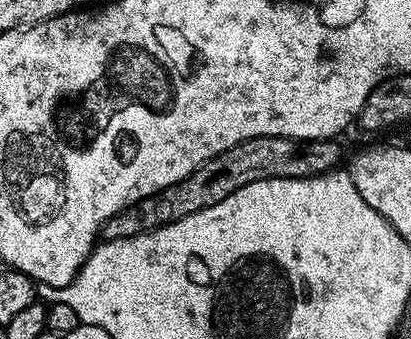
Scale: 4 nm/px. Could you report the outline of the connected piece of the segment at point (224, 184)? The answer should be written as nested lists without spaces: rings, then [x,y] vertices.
[[[257,136],[213,156],[201,168],[197,168],[185,180],[149,196],[141,204],[141,208],[124,210],[121,214],[114,214],[104,224],[101,231],[106,241],[112,242],[118,238],[132,238],[143,233],[144,230],[156,230],[165,224],[173,224],[177,220],[185,220],[185,216],[193,216],[193,212],[201,212],[201,208],[213,208],[213,204],[221,204],[225,196],[233,196],[237,188],[245,188],[245,184],[253,184],[257,180],[269,180],[270,178],[312,178],[318,174],[330,174],[335,166],[343,158],[343,150],[338,146],[338,141],[330,138],[318,138],[312,142],[301,142],[298,138],[286,138],[285,136]]]

